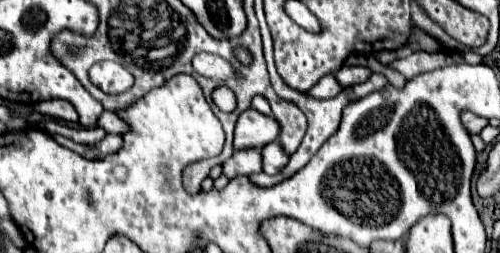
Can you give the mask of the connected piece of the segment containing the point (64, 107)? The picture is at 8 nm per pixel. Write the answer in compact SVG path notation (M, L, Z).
M51 99L51 101L41 101L33 107L33 111L39 111L47 117L53 119L61 119L67 123L77 123L77 111L73 109L73 105L65 99Z

